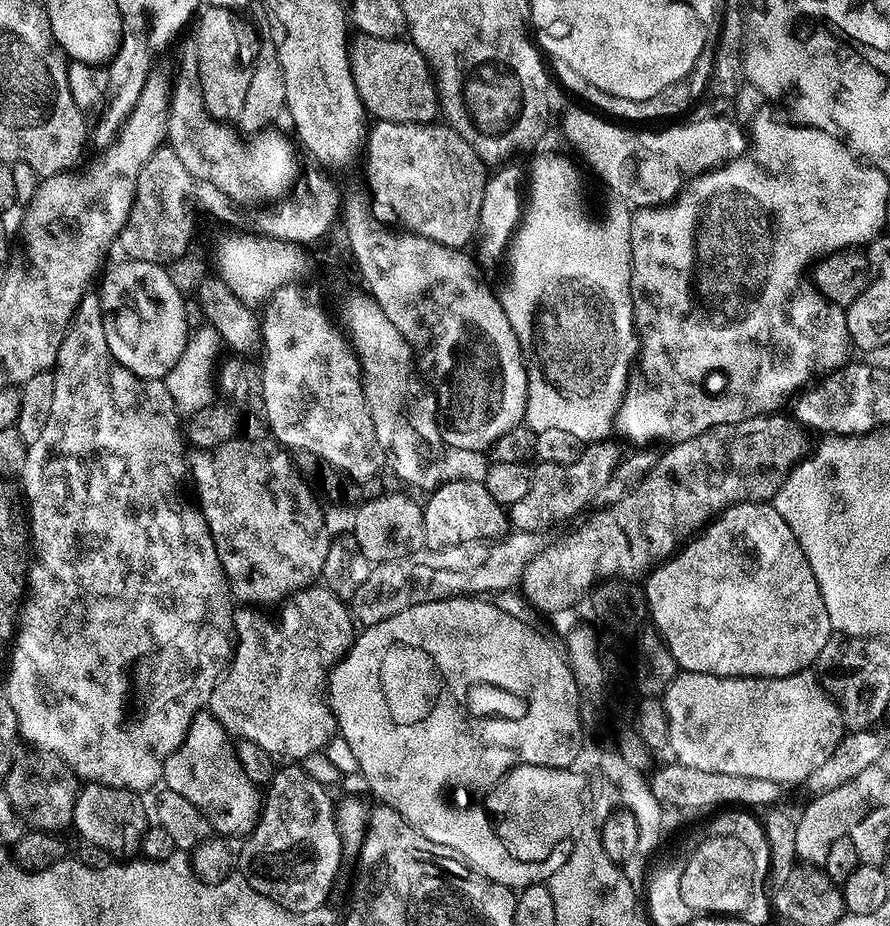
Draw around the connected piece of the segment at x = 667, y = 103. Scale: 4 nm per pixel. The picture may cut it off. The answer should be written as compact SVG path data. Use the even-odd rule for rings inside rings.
M705 50L696 59L696 64L680 79L666 86L660 94L654 94L654 98L642 98L635 100L634 98L618 98L618 94L606 94L606 90L598 90L598 86L594 86L591 82L586 82L586 78L582 78L582 74L578 74L570 66L566 66L566 62L561 60L552 60L550 64L550 72L556 80L568 92L573 92L580 101L589 109L595 110L597 113L603 114L605 117L611 118L616 122L631 122L636 126L644 126L647 120L660 120L656 122L672 122L683 112L691 113L696 105L700 103L702 97L709 91L708 83L712 77L712 52Z

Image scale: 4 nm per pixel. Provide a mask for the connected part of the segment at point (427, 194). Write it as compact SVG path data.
M381 120L373 125L365 139L363 160L375 200L392 210L405 231L451 248L467 247L476 234L488 177L480 157L472 158L475 150L468 150L468 154L429 154L424 148L422 124Z

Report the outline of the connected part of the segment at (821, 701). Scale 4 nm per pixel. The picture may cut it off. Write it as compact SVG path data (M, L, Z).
M680 670L663 689L662 699L668 723L668 748L676 755L673 756L675 763L685 764L694 770L706 770L710 774L734 774L738 778L762 778L770 782L778 782L781 786L803 785L808 776L814 774L814 770L818 770L818 766L822 766L822 762L826 762L830 754L834 754L838 742L846 735L843 716L837 702L829 696L821 684L821 677L812 670L795 672L793 676L715 676Z

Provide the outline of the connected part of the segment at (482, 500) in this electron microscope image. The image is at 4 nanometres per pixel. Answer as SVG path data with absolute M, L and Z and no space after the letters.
M444 480L431 489L428 501L423 501L424 542L430 548L456 547L464 542L497 541L510 532L510 516L505 505L494 500L483 481Z

